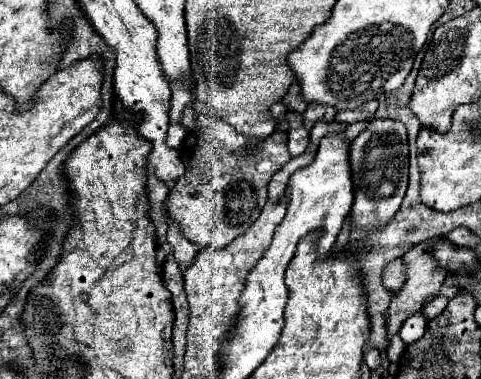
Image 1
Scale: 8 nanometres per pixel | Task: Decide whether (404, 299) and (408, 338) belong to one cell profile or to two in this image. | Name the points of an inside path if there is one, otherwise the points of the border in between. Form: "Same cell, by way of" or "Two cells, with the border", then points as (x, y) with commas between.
Two cells, with the border (398, 334), (401, 325), (407, 320), (407, 317), (410, 317), (411, 315), (414, 315), (415, 313), (418, 313), (421, 310)

